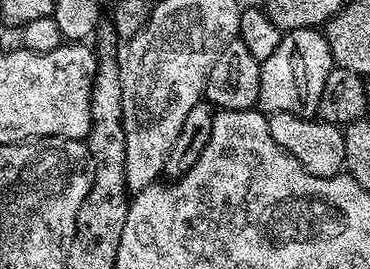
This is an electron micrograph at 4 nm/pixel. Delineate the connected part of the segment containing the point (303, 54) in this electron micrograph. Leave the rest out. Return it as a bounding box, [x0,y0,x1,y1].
[259,27,333,117]

